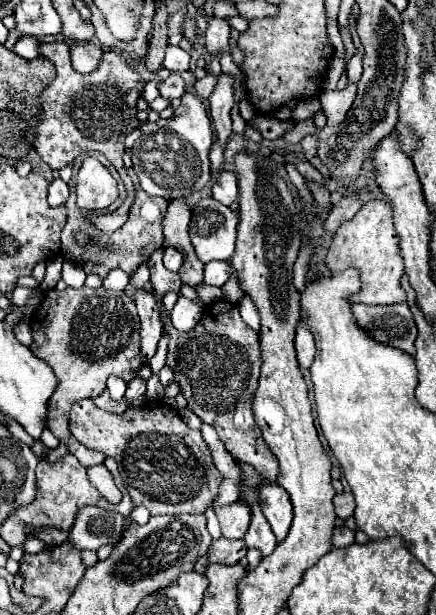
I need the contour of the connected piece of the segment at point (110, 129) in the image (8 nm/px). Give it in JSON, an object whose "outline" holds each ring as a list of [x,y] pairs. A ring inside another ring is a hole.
{"outline":[[[45,42],[39,48],[39,56],[43,60],[53,62],[57,76],[55,80],[45,88],[45,92],[39,94],[39,124],[35,130],[33,148],[41,156],[45,164],[49,164],[53,170],[63,168],[65,164],[73,162],[83,152],[101,152],[119,172],[121,180],[127,186],[127,200],[121,208],[117,208],[111,214],[105,214],[103,218],[91,218],[93,224],[103,232],[115,232],[127,222],[129,208],[135,202],[135,188],[131,178],[127,176],[127,170],[123,166],[123,152],[125,152],[125,138],[141,124],[137,118],[137,100],[141,98],[139,84],[143,82],[139,72],[119,54],[109,50],[103,56],[101,66],[91,74],[79,74],[71,66],[69,58],[69,44],[67,42]]]}

